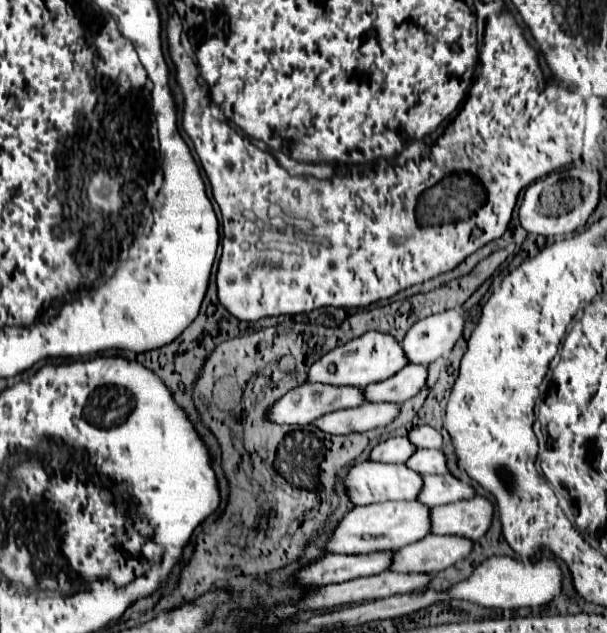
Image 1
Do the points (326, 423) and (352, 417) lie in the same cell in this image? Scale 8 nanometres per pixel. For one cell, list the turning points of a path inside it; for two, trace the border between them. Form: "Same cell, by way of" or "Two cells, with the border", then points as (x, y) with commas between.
Same cell, by way of (339, 416)

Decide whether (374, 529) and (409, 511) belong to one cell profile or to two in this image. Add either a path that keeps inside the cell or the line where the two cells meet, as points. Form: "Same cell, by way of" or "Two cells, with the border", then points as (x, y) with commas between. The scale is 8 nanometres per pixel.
Same cell, by way of (391, 521)

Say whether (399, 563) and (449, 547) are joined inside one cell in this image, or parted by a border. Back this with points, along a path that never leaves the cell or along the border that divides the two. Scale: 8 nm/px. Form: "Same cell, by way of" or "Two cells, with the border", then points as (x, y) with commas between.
Same cell, by way of (423, 547)

